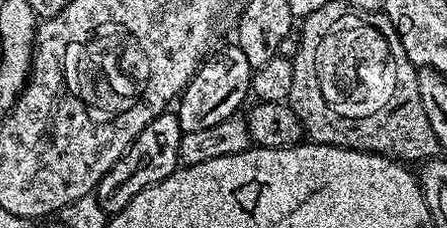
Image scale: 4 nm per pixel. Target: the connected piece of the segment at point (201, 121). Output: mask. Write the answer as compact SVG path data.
M236 46L220 48L202 60L197 73L189 79L176 101L175 111L182 132L216 126L226 118L238 115L242 111L241 103L250 99L254 69L251 62L247 62L247 54L243 54L243 50Z

